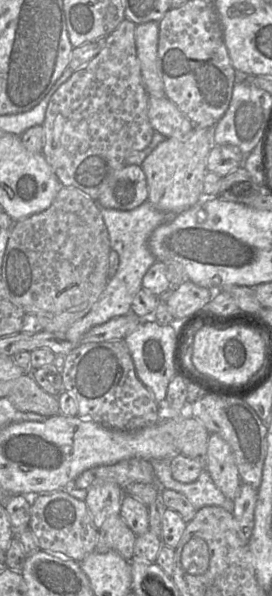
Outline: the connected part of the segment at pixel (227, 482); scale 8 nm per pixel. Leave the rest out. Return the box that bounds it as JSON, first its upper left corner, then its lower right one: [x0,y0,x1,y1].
[205,433,242,500]

